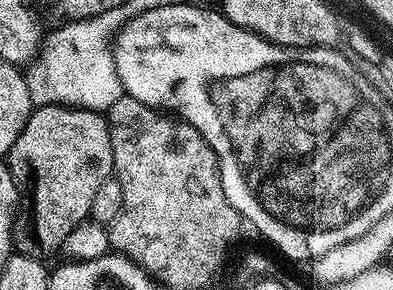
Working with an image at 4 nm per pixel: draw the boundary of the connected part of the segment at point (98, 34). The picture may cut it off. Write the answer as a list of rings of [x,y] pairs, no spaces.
[[[71,21],[57,28],[44,36],[36,55],[28,62],[30,65],[23,73],[32,106],[67,105],[70,108],[106,112],[124,94],[108,45],[113,37],[111,30],[105,21]]]

